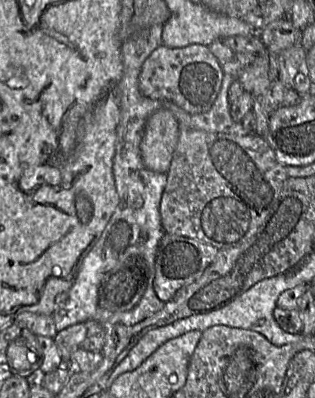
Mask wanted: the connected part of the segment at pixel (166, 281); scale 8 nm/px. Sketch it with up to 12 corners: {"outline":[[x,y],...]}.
{"outline":[[165,233],[154,288],[163,302],[213,262],[219,249]]}

